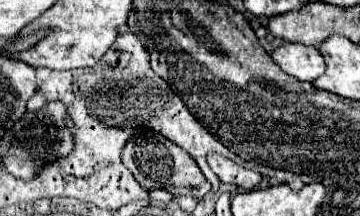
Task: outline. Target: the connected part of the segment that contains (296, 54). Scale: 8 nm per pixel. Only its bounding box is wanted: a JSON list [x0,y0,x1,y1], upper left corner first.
[271,42,327,82]

